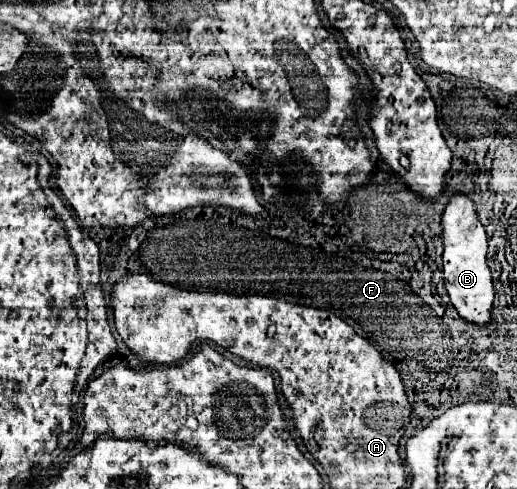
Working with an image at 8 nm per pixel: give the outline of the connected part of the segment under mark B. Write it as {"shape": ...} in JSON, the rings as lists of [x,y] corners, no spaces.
{"shape":[[[452,196],[444,216],[442,216],[442,228],[444,228],[444,282],[446,292],[450,292],[450,302],[456,308],[456,312],[476,326],[488,326],[490,324],[490,312],[494,302],[494,286],[490,278],[490,268],[486,264],[486,232],[480,224],[474,204],[468,196]]]}

